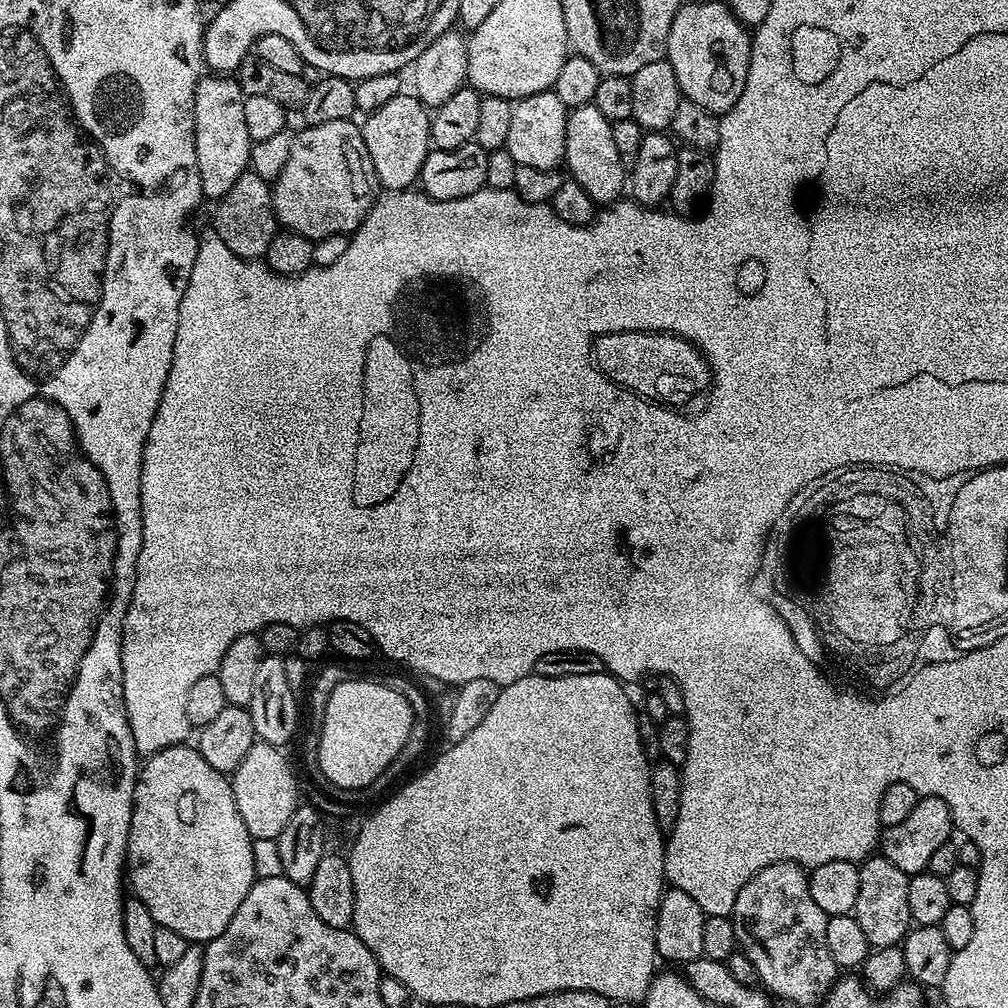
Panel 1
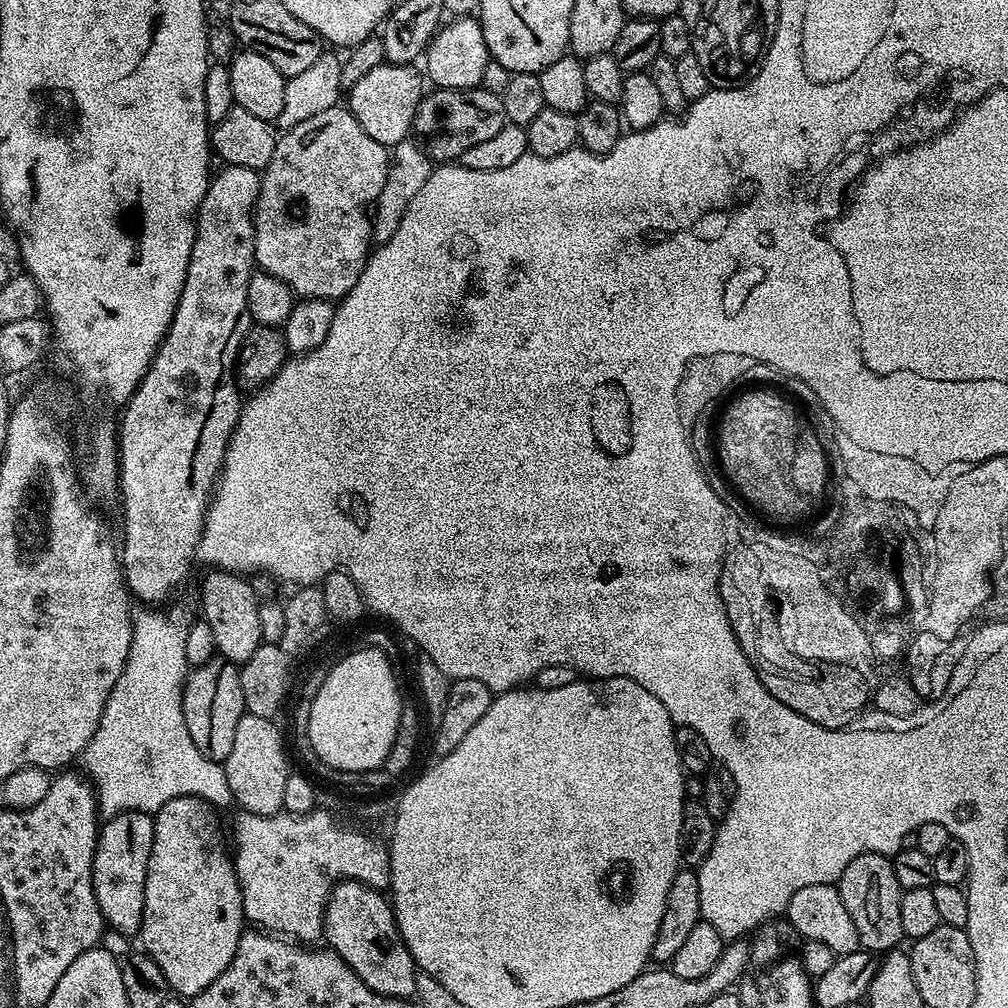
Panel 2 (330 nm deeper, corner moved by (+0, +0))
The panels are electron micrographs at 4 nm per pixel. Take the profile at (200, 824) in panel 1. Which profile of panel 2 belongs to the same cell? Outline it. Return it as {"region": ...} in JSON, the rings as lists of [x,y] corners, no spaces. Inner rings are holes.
{"region":[[[194,796],[174,798],[173,801],[166,802],[154,814],[154,846],[150,850],[150,862],[146,866],[146,902],[144,903],[144,917],[138,933],[138,940],[144,943],[143,951],[150,958],[154,958],[154,962],[158,964],[158,970],[162,970],[162,978],[166,978],[169,989],[180,998],[191,998],[202,990],[206,990],[206,986],[210,986],[210,982],[214,982],[214,978],[218,978],[218,974],[222,974],[222,970],[226,970],[226,966],[230,966],[230,962],[234,958],[234,950],[238,950],[240,937],[246,931],[242,894],[236,877],[236,865],[229,849],[228,852],[224,849],[224,836],[220,833],[220,824],[216,821],[216,815],[218,812],[213,805]]]}

